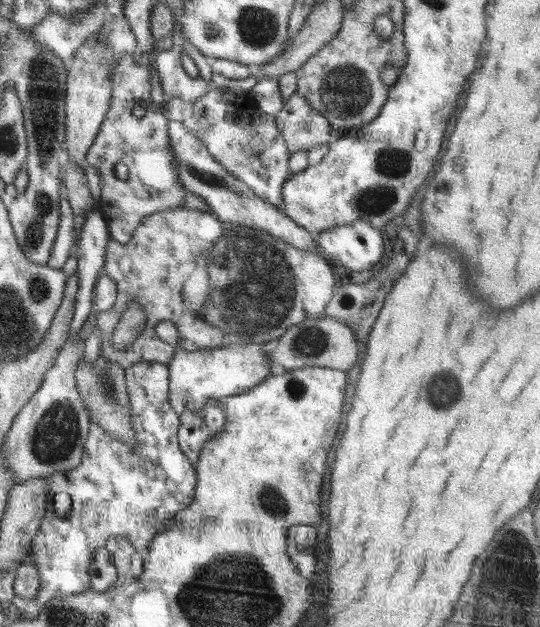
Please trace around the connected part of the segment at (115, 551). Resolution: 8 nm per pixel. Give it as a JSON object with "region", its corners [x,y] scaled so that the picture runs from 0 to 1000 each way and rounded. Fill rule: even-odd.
{"region":[[[206,856],[196,864],[196,877],[207,887],[220,931],[244,931],[263,917],[267,890],[248,879],[248,872],[231,856]]]}

